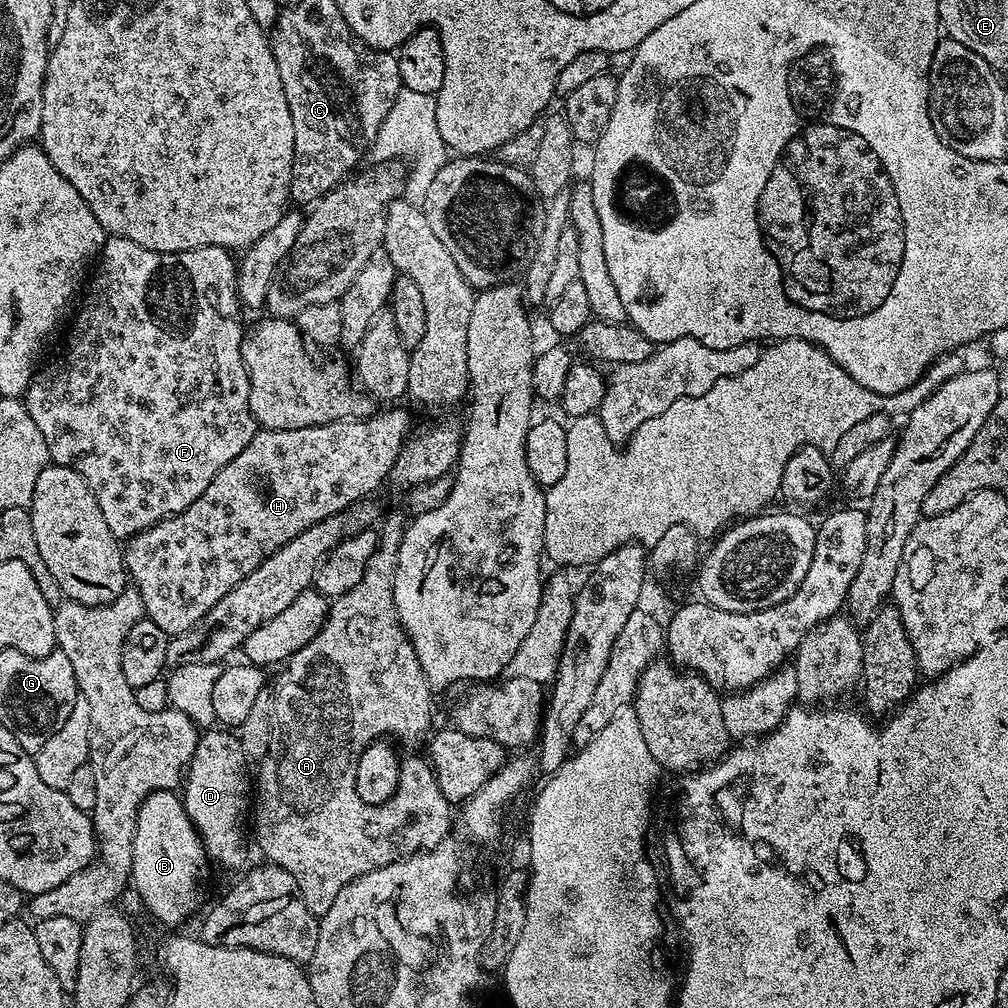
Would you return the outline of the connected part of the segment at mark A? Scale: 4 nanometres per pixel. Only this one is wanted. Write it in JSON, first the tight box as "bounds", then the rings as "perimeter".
{"bounds":[254,516,454,918],"perimeter":[[[400,516],[383,517],[378,528],[378,543],[376,553],[373,554],[371,562],[362,576],[362,582],[354,586],[346,594],[335,597],[328,609],[328,617],[324,620],[322,630],[302,646],[286,663],[279,669],[280,677],[276,680],[276,689],[272,692],[272,704],[270,700],[270,739],[267,741],[266,749],[263,751],[264,761],[260,764],[260,773],[254,776],[254,820],[256,816],[256,844],[264,851],[263,859],[285,868],[292,875],[296,883],[296,891],[306,902],[306,906],[318,918],[330,910],[334,898],[338,898],[338,892],[350,882],[354,882],[359,876],[370,874],[382,866],[390,866],[390,862],[404,860],[415,852],[422,852],[430,848],[436,848],[449,839],[448,831],[454,824],[454,806],[442,794],[442,786],[438,786],[438,778],[434,774],[431,763],[423,755],[403,757],[400,760],[400,781],[396,787],[397,793],[386,802],[381,804],[367,804],[358,796],[356,789],[356,771],[358,760],[365,750],[376,740],[391,738],[393,741],[401,740],[404,744],[423,745],[429,739],[432,728],[432,695],[434,689],[428,683],[426,674],[422,670],[422,662],[418,662],[418,654],[414,654],[414,646],[401,626],[398,618],[398,610],[394,606],[394,574],[396,573],[396,555],[400,549],[400,543],[404,537],[406,520]]]}

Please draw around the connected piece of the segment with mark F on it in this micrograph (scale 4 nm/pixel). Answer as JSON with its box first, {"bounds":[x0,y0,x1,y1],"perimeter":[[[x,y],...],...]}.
{"bounds":[23,236,258,542],"perimeter":[[[108,236],[95,261],[96,273],[93,276],[91,273],[87,281],[86,291],[83,293],[84,301],[83,296],[79,301],[80,313],[68,332],[68,345],[65,346],[64,353],[37,371],[23,397],[30,418],[34,418],[38,430],[42,430],[42,438],[46,438],[51,463],[73,468],[75,472],[82,474],[86,486],[90,486],[98,507],[102,509],[106,526],[110,526],[110,534],[114,534],[121,542],[131,540],[133,536],[167,516],[186,510],[186,506],[190,506],[190,502],[197,500],[202,490],[210,486],[218,470],[238,458],[238,454],[242,454],[242,450],[246,450],[246,446],[250,446],[250,442],[256,437],[258,425],[252,417],[252,411],[248,409],[250,378],[242,362],[242,338],[246,328],[245,325],[240,325],[240,320],[236,317],[242,312],[242,305],[236,294],[238,264],[234,256],[232,260],[232,256],[229,249],[218,246],[206,246],[185,252],[155,252],[146,250],[146,246],[138,246],[138,242],[130,242],[130,238]]]}

